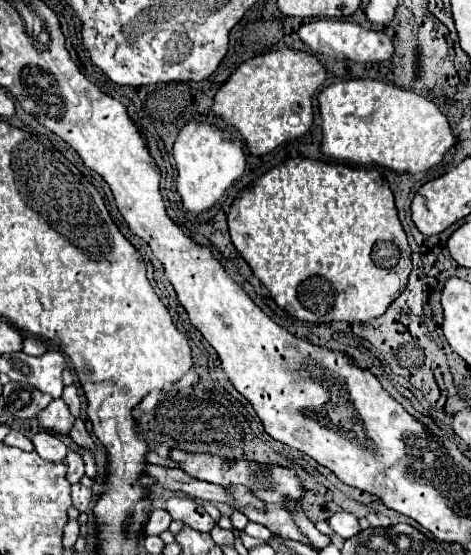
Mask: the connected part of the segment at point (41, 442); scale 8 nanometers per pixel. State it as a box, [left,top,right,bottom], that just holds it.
[32,431,68,461]

